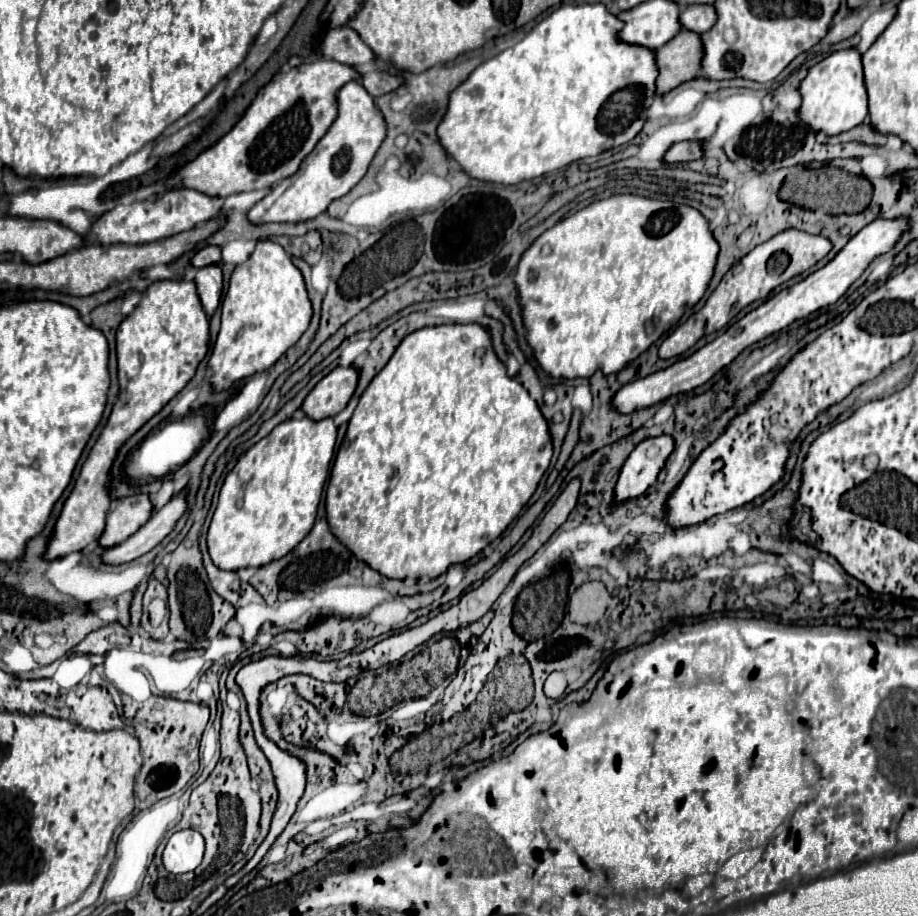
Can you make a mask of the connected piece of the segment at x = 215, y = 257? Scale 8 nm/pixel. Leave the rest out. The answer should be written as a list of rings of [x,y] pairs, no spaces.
[[[204,246],[204,248],[200,248],[192,258],[190,258],[190,264],[194,266],[194,268],[202,268],[202,266],[206,266],[206,264],[216,264],[216,262],[220,262],[222,258],[220,258],[220,248],[214,248],[214,246]]]

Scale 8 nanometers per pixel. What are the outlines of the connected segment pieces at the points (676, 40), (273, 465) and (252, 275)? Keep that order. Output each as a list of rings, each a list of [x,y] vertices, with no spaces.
[[[678,32],[670,42],[656,50],[656,94],[666,94],[676,86],[696,78],[702,60],[700,36],[694,32]]]
[[[332,418],[324,420],[286,420],[278,424],[266,438],[256,442],[250,450],[246,450],[234,468],[224,478],[224,484],[218,494],[218,506],[214,510],[210,528],[208,528],[208,554],[216,568],[220,570],[240,570],[240,568],[260,568],[272,560],[286,556],[310,532],[316,520],[318,502],[322,498],[324,482],[328,478],[330,460],[334,456],[336,444],[336,426]]]
[[[272,240],[256,242],[248,260],[234,268],[228,292],[222,300],[222,324],[208,358],[208,370],[212,372],[208,382],[212,390],[222,392],[242,378],[268,370],[298,342],[310,318],[312,306],[300,270],[280,244]]]

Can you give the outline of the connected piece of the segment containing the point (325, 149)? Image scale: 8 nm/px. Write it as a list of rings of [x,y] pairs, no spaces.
[[[350,80],[338,90],[338,116],[316,144],[316,148],[302,160],[296,174],[280,180],[268,196],[264,196],[254,208],[250,208],[248,218],[254,224],[262,222],[304,222],[322,214],[328,204],[350,192],[352,186],[360,182],[366,174],[376,150],[386,136],[386,122],[380,108],[366,88]]]

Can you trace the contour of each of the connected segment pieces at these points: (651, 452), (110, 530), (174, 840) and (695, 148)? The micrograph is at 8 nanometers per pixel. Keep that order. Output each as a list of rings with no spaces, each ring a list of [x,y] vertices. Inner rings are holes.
[[[664,434],[664,436],[642,440],[620,470],[614,500],[624,502],[642,496],[656,482],[672,450],[674,450],[672,436]]]
[[[134,494],[114,502],[106,516],[106,528],[98,538],[98,544],[102,548],[112,548],[124,542],[128,536],[138,532],[146,520],[150,520],[150,510],[152,502],[146,494]]]
[[[180,830],[174,832],[164,848],[164,868],[172,874],[184,874],[196,870],[202,862],[204,854],[204,840],[202,834],[196,830]]]
[[[686,140],[686,142],[678,142],[678,144],[670,146],[670,150],[664,154],[664,162],[666,164],[678,164],[678,162],[698,160],[702,156],[704,156],[704,152],[700,148],[700,142]]]

